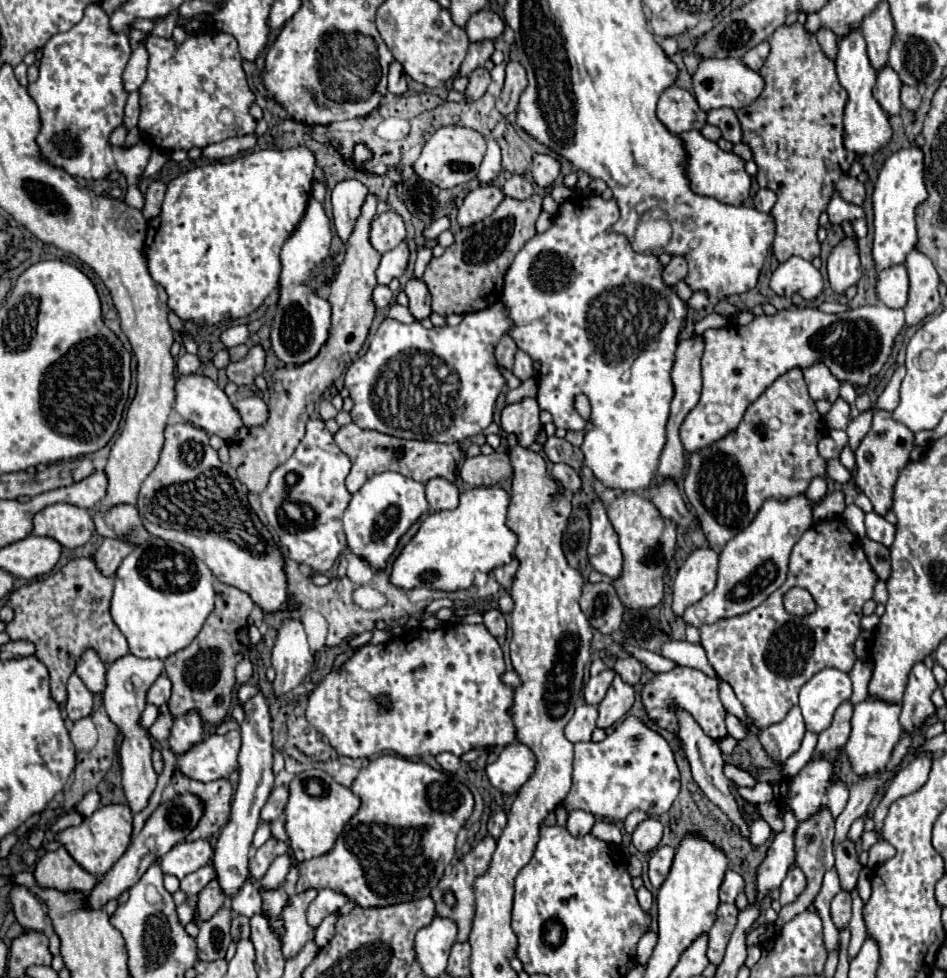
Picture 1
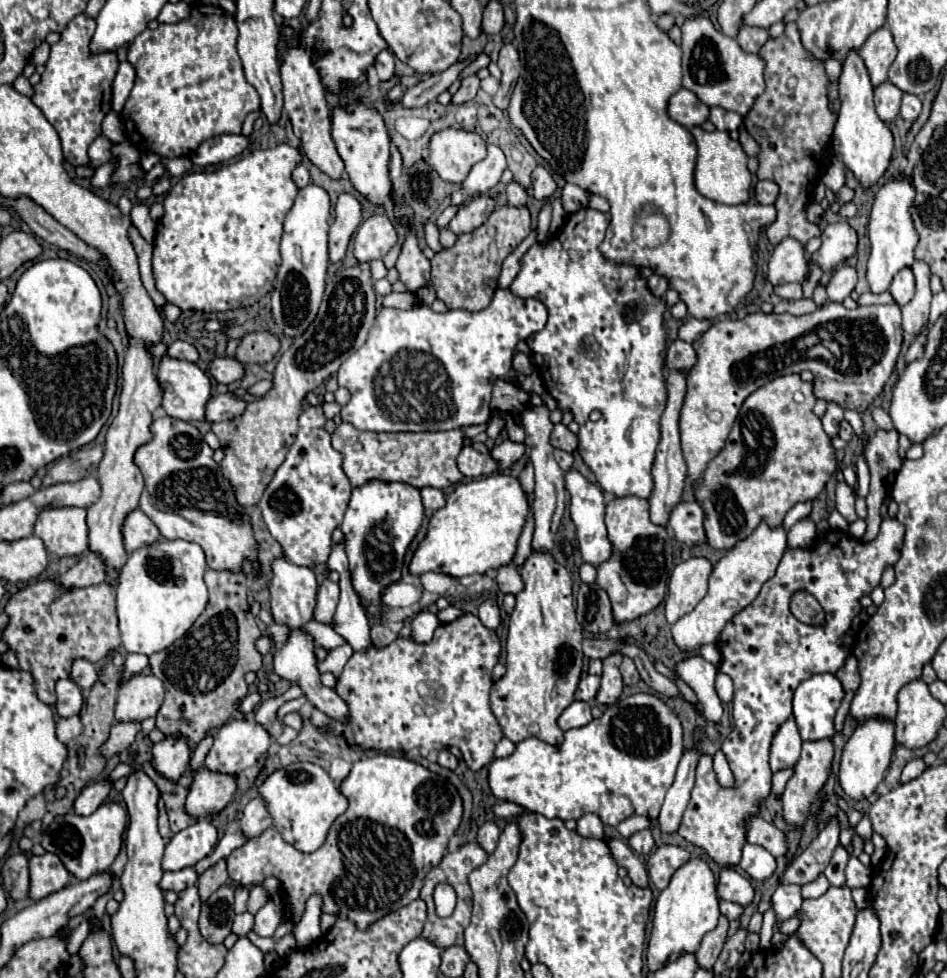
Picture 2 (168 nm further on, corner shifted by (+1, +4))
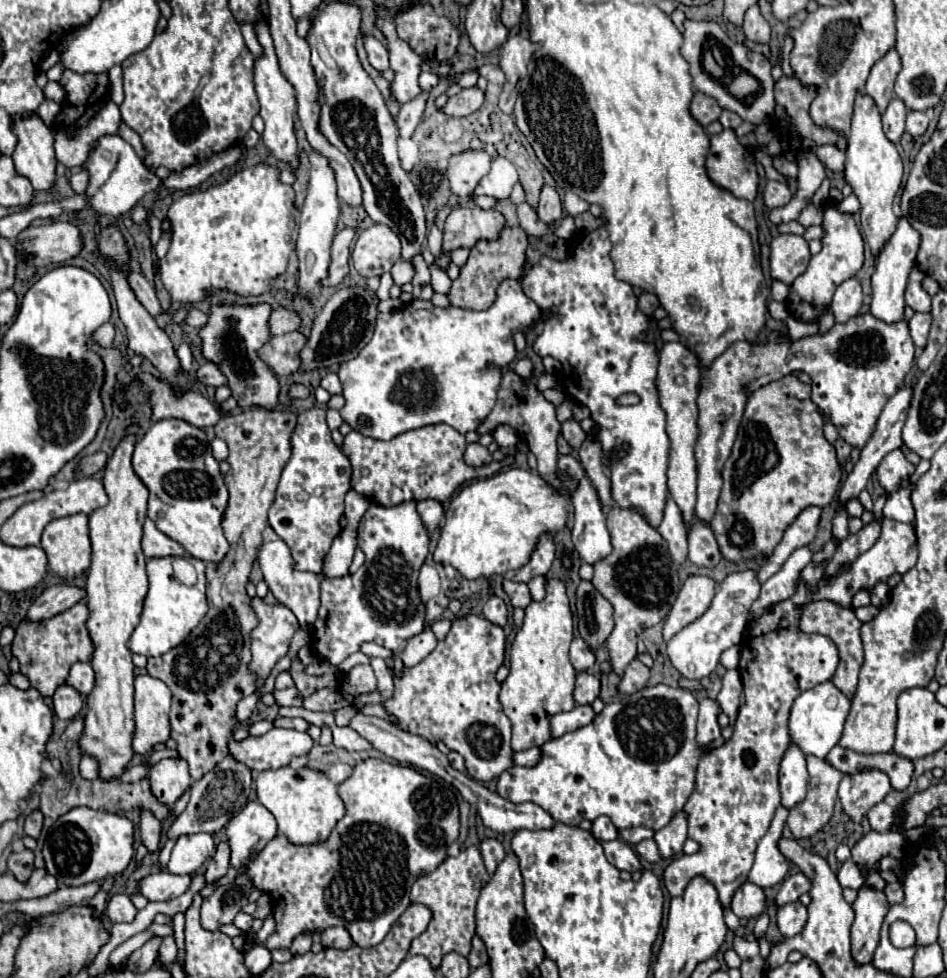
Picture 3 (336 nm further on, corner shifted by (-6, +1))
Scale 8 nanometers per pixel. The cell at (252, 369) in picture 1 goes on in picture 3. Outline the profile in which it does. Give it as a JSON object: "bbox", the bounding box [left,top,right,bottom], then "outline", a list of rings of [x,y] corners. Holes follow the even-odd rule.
{"bbox":[197,363,227,387],"outline":[[[205,363],[199,367],[197,371],[197,379],[205,385],[213,385],[213,387],[221,387],[227,385],[227,377],[221,373],[221,369],[215,363]]]}

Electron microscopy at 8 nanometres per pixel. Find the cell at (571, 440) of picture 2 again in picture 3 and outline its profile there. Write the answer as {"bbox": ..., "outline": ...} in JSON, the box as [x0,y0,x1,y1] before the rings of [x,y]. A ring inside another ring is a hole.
{"bbox":[561,419,587,449],"outline":[[[569,419],[569,421],[563,423],[561,435],[565,437],[565,441],[567,441],[573,449],[579,449],[579,447],[583,445],[583,441],[587,439],[587,433],[585,433],[585,431],[579,427],[579,423],[573,421],[573,419]]]}

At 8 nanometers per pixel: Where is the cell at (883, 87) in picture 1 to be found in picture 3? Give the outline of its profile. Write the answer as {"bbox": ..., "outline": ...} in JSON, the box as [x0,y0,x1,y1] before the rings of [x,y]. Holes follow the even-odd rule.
{"bbox":[883,99,907,143],"outline":[[[891,99],[889,107],[883,113],[883,129],[889,141],[899,143],[903,131],[905,131],[905,115],[907,115],[907,107],[901,99]]]}

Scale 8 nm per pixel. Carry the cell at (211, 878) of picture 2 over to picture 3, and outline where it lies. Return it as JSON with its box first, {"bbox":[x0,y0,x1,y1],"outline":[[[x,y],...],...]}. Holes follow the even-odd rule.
{"bbox":[205,843,231,885],"outline":[[[219,843],[219,845],[217,845],[215,855],[207,861],[205,879],[207,879],[207,883],[209,883],[209,885],[217,883],[223,875],[227,875],[229,867],[231,867],[231,865],[229,865],[229,853],[231,853],[231,849],[229,849],[229,845],[227,845],[227,843]]]}

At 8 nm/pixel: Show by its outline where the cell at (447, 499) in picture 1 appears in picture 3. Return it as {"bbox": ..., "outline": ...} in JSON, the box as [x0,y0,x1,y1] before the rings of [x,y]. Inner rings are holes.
{"bbox":[417,499,443,533],"outline":[[[435,499],[419,501],[417,503],[417,511],[419,511],[419,517],[423,519],[423,523],[425,523],[429,533],[439,525],[439,521],[443,517],[443,505],[439,501],[435,501]]]}

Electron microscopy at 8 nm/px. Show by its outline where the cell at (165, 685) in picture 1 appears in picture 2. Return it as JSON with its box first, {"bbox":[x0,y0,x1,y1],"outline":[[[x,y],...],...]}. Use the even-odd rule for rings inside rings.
{"bbox":[114,672,164,722],"outline":[[[150,672],[132,676],[118,690],[114,718],[116,722],[142,722],[154,718],[164,702],[162,680]]]}

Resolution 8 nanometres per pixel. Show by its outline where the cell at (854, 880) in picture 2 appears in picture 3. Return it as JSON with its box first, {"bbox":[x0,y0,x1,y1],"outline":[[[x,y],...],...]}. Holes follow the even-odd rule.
{"bbox":[837,859,865,889],"outline":[[[847,859],[841,869],[837,871],[837,879],[841,887],[851,887],[851,889],[861,889],[865,883],[865,873],[859,869],[859,865],[851,859]]]}

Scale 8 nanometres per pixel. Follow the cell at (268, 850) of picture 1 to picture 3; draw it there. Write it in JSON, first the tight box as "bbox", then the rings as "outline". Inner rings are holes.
{"bbox":[245,759,459,949],"outline":[[[365,759],[357,763],[351,777],[339,785],[339,797],[347,813],[325,843],[293,845],[285,835],[275,835],[263,851],[255,853],[245,863],[245,875],[273,899],[277,933],[267,939],[267,949],[289,947],[297,935],[333,925],[345,927],[359,947],[379,945],[393,923],[411,905],[413,883],[435,871],[439,863],[445,861],[447,847],[459,837],[459,805],[453,787],[413,767]]]}

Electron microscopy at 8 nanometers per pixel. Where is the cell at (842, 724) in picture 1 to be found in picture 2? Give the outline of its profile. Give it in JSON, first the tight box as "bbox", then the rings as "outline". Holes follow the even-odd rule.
{"bbox":[782,740,834,826],"outline":[[[818,740],[818,742],[804,742],[802,744],[802,756],[798,764],[794,766],[794,774],[786,784],[786,792],[782,796],[782,816],[786,824],[790,826],[802,826],[808,816],[810,816],[810,806],[818,798],[818,792],[826,784],[832,768],[832,758],[834,758],[834,748],[830,740]]]}

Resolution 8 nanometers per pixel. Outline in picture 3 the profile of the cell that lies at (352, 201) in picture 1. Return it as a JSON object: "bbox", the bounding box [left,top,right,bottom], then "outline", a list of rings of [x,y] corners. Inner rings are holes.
{"bbox":[321,227,355,287],"outline":[[[345,227],[341,229],[331,247],[331,265],[329,265],[329,277],[321,285],[337,287],[343,277],[349,273],[349,257],[351,257],[351,241],[355,239],[355,227]]]}

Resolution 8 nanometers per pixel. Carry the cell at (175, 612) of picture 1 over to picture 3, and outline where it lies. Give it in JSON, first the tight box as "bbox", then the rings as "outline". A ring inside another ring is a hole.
{"bbox":[127,556,209,657],"outline":[[[172,556],[171,561],[172,564],[169,563],[169,557],[155,557],[155,559],[147,561],[149,593],[145,595],[145,601],[143,601],[141,621],[135,627],[131,639],[127,641],[127,647],[133,653],[145,655],[145,657],[159,657],[159,655],[167,653],[169,649],[177,647],[197,627],[197,623],[201,621],[201,617],[209,609],[206,597],[205,563],[192,556]],[[177,559],[185,559],[193,565],[193,569],[197,569],[197,583],[195,585],[189,585],[179,575],[179,571],[173,565]]]}

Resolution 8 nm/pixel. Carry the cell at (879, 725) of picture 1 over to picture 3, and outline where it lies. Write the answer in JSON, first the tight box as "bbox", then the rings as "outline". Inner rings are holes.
{"bbox":[839,769,891,821],"outline":[[[863,769],[857,773],[845,773],[839,785],[839,799],[843,803],[845,813],[853,821],[861,821],[865,813],[881,803],[885,795],[891,791],[891,783],[887,773],[879,769]]]}

